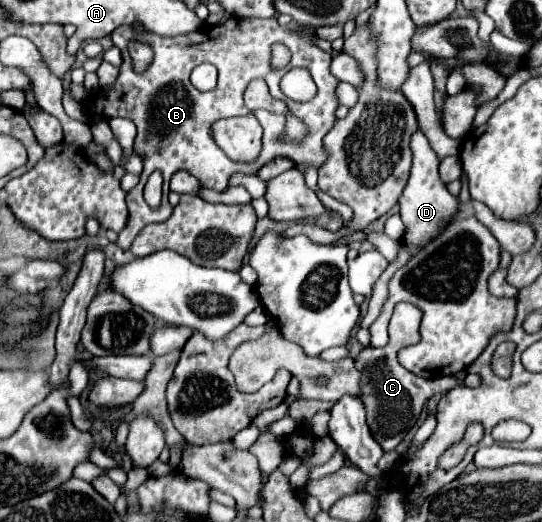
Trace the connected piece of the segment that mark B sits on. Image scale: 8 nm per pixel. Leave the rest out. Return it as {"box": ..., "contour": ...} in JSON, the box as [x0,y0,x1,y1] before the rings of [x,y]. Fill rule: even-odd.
{"box":[84,17,340,249],"contour":[[[230,17],[222,25],[204,25],[198,31],[192,31],[186,35],[176,35],[176,37],[161,37],[152,31],[138,33],[134,25],[120,25],[120,27],[116,27],[116,31],[112,31],[110,37],[112,37],[112,43],[122,51],[120,73],[112,85],[108,85],[106,89],[100,89],[96,95],[92,95],[88,99],[88,103],[84,105],[84,109],[90,117],[98,117],[98,107],[104,107],[102,109],[104,117],[108,117],[108,119],[110,117],[128,117],[138,127],[138,135],[134,139],[134,149],[144,161],[144,171],[140,175],[140,183],[126,197],[130,219],[128,219],[128,227],[124,227],[124,231],[120,231],[118,241],[116,241],[122,249],[130,249],[132,241],[140,233],[140,227],[144,229],[150,223],[166,221],[172,215],[172,205],[168,203],[166,195],[168,195],[170,177],[176,171],[188,171],[206,189],[226,191],[228,179],[232,177],[232,173],[242,171],[242,173],[254,175],[260,165],[264,165],[276,157],[292,159],[296,163],[298,171],[304,171],[308,165],[312,165],[314,169],[320,169],[324,165],[328,155],[324,151],[322,137],[336,123],[336,115],[334,115],[338,109],[336,87],[340,81],[330,73],[332,53],[322,51],[314,43],[318,37],[316,37],[316,29],[312,25],[304,25],[304,29],[300,33],[296,33],[292,29],[278,25],[276,17],[270,17],[270,19]],[[130,39],[140,39],[154,47],[156,57],[154,57],[152,65],[148,67],[148,71],[142,75],[132,71],[132,59],[130,59],[130,53],[126,47]],[[274,43],[286,45],[292,53],[292,59],[284,69],[274,69],[270,65]],[[200,63],[212,63],[218,69],[218,85],[216,85],[216,89],[206,91],[206,93],[198,91],[190,83],[190,71]],[[292,67],[308,67],[310,69],[310,73],[318,85],[318,93],[312,101],[298,103],[298,101],[288,99],[280,91],[280,79]],[[258,77],[268,83],[274,97],[278,97],[286,103],[290,113],[296,113],[296,117],[300,117],[310,127],[310,133],[308,133],[304,145],[280,145],[276,141],[276,133],[282,133],[282,129],[284,129],[284,121],[286,121],[284,115],[274,115],[270,111],[256,109],[252,113],[264,127],[264,149],[260,151],[258,159],[254,159],[250,163],[236,163],[214,143],[214,139],[210,137],[210,125],[222,117],[248,115],[250,111],[244,105],[242,93],[244,93],[246,85]],[[154,171],[160,171],[164,177],[164,197],[162,197],[160,207],[156,207],[156,209],[148,207],[148,203],[142,197],[142,189],[144,189],[150,173],[154,173]]]}

